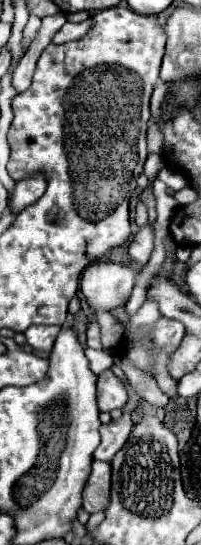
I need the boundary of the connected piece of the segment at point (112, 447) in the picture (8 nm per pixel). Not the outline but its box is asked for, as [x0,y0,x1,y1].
[95,412,133,462]

